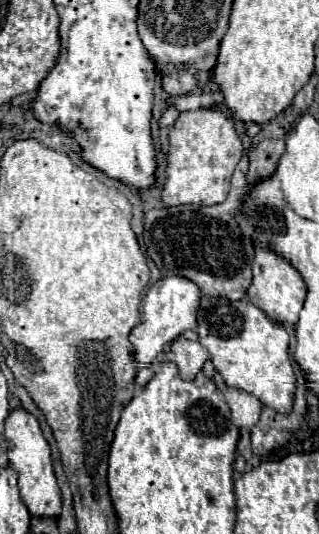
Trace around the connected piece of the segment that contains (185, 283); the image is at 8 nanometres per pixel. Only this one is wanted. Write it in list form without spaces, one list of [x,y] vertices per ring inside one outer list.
[[[179,275],[161,277],[157,283],[151,285],[151,289],[147,291],[147,295],[143,299],[143,313],[141,313],[143,321],[129,335],[129,341],[135,347],[135,361],[139,365],[153,363],[155,357],[163,351],[165,343],[183,335],[187,329],[197,327],[199,297],[201,297],[199,287],[193,281],[179,277]]]

